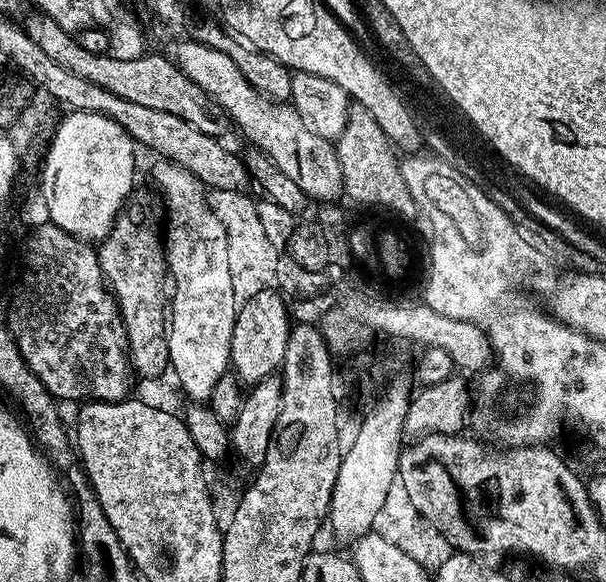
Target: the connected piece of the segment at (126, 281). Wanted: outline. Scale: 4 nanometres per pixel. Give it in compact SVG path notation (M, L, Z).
M128 202L116 215L111 231L98 244L99 264L103 278L119 302L119 312L127 327L127 350L131 352L131 365L134 374L144 379L155 378L165 370L171 361L167 344L169 315L165 308L169 303L169 272L165 254L165 239L161 227L155 224L155 215L147 203Z

